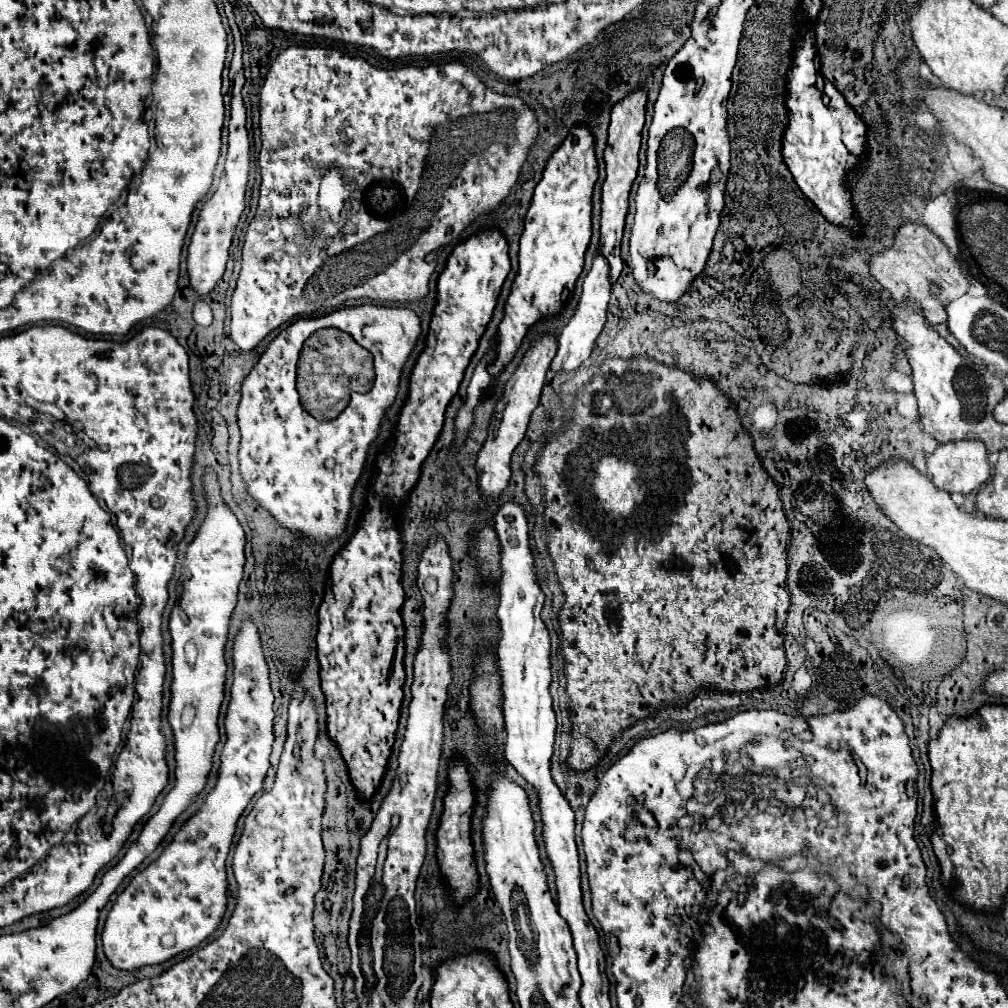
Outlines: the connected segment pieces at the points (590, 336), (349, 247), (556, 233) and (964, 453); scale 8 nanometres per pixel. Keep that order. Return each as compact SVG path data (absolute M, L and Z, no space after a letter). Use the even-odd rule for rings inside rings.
M596 254L594 262L592 262L592 270L588 272L584 286L582 286L582 296L574 308L574 314L570 316L568 324L562 328L560 338L558 338L558 352L556 358L552 360L552 370L576 370L592 352L594 342L606 322L606 308L610 302L610 294L612 294L612 282L610 282L610 266L608 260L602 254Z
M290 46L284 50L280 56L272 60L272 68L264 80L262 92L260 92L260 130L262 130L262 148L260 148L260 174L262 174L262 184L260 184L260 204L258 212L260 216L254 216L250 220L244 248L242 248L242 270L240 278L236 284L236 290L232 294L232 334L230 338L236 342L240 350L252 350L268 336L272 330L280 328L282 324L290 322L292 318L298 316L318 316L316 312L320 310L330 310L342 306L346 300L358 300L358 298L370 298L378 302L410 302L410 300L420 300L428 294L428 280L430 274L434 272L434 262L430 262L430 254L438 250L440 246L448 244L452 238L456 238L480 212L496 208L510 188L516 184L520 168L526 160L528 148L534 144L538 138L538 120L536 114L520 100L514 96L500 96L486 88L474 72L464 68L458 62L452 62L452 66L426 66L426 68L416 68L416 66L406 66L398 70L382 70L370 66L362 58L348 58L340 50L326 50L326 48L304 48L304 46ZM352 160L352 170L356 174L356 192L354 200L360 204L360 212L344 216L342 224L334 224L330 216L324 216L324 212L318 208L318 186L314 186L314 176L316 170L324 166L332 166L344 162L348 164ZM342 226L354 226L352 232L342 232Z
M576 124L560 148L550 156L544 176L538 182L520 238L520 270L506 300L504 320L498 328L496 362L488 366L494 380L516 354L528 328L542 316L560 312L562 292L574 290L574 282L584 266L584 252L592 234L592 190L598 180L594 136L586 124Z
M948 442L926 456L926 472L932 476L936 488L968 494L972 490L978 490L990 478L988 452L978 442Z

